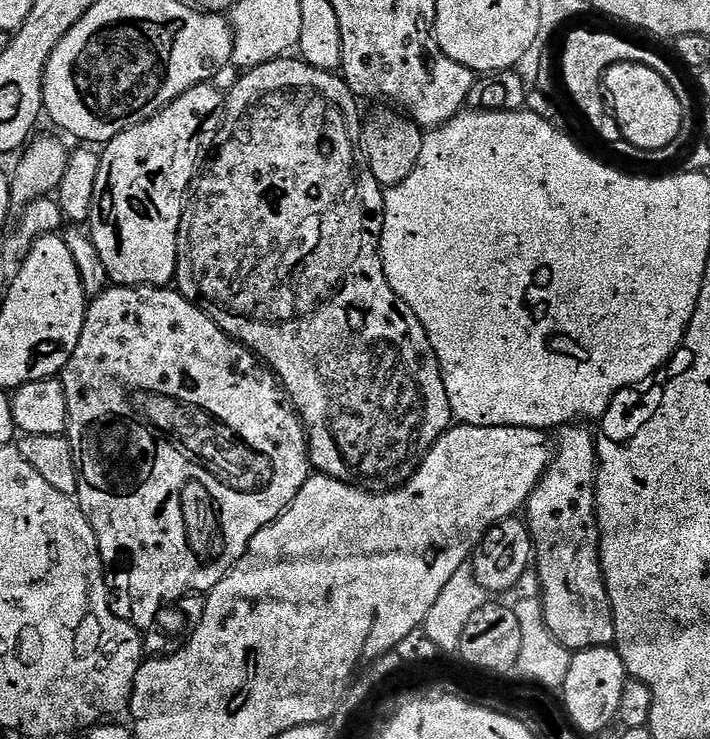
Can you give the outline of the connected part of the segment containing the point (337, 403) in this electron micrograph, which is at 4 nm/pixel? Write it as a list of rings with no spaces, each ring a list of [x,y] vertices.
[[[299,58],[272,60],[269,64],[247,69],[241,76],[244,77],[231,85],[226,96],[222,129],[224,145],[213,158],[212,165],[197,175],[184,202],[176,243],[175,287],[188,301],[199,306],[226,335],[255,352],[275,372],[300,415],[308,437],[308,459],[319,475],[368,490],[401,487],[418,471],[425,454],[448,431],[454,417],[450,398],[446,398],[440,363],[422,322],[418,322],[418,314],[414,314],[414,310],[390,290],[390,282],[386,282],[380,257],[385,189],[372,176],[358,151],[362,140],[362,115],[356,105],[359,104],[358,98],[336,72],[323,72]]]

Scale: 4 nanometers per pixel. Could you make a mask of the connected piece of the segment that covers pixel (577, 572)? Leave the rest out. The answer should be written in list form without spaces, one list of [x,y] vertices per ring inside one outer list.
[[[573,422],[559,429],[554,440],[555,452],[551,464],[530,494],[526,505],[526,523],[532,536],[534,572],[540,575],[540,592],[546,626],[562,646],[575,654],[587,648],[607,648],[615,645],[616,631],[612,603],[600,569],[600,531],[596,525],[596,438],[593,429]]]

